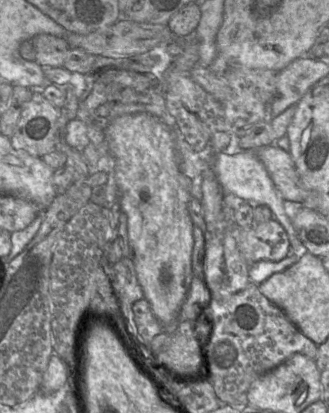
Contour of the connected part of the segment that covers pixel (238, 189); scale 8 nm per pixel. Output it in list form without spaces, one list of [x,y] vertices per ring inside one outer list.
[[[254,150],[238,151],[234,154],[216,152],[214,155],[214,166],[218,182],[225,193],[236,196],[241,201],[250,202],[254,205],[267,205],[273,212],[274,218],[284,227],[287,232],[290,250],[288,255],[301,258],[308,253],[307,248],[299,239],[291,222],[291,207],[283,199],[282,195],[274,185],[268,171],[257,157]]]

